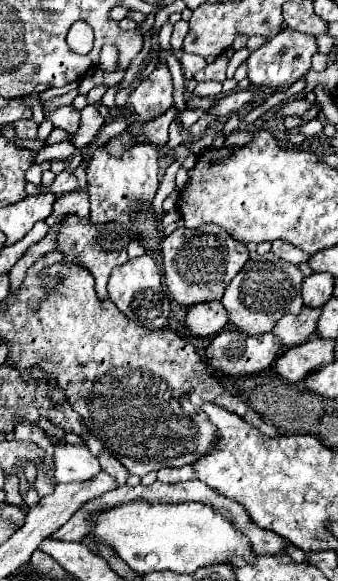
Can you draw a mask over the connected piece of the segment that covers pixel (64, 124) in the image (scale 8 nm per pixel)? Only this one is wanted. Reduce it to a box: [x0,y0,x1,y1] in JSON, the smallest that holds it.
[45,105,79,133]

